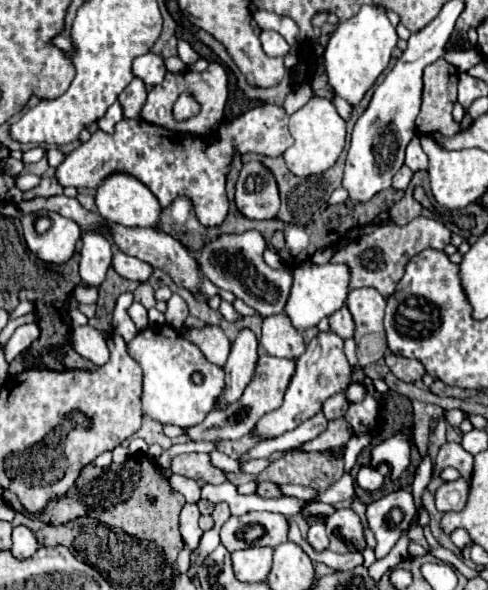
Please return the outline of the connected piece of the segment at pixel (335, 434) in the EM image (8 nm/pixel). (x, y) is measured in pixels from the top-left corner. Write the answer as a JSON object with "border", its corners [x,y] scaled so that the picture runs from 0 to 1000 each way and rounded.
{"border":[[[697,708],[697,712],[676,712],[672,725],[643,746],[619,753],[619,763],[668,763],[668,759],[684,759],[684,756],[701,756],[717,746],[721,739],[721,725],[717,719]]]}

